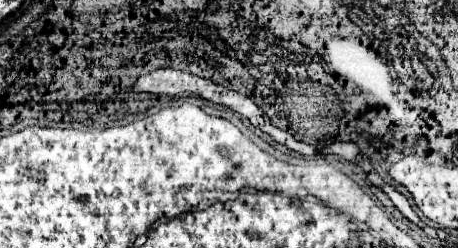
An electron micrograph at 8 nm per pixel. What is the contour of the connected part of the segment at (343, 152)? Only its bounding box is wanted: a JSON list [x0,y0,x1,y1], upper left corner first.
[326,141,358,161]

